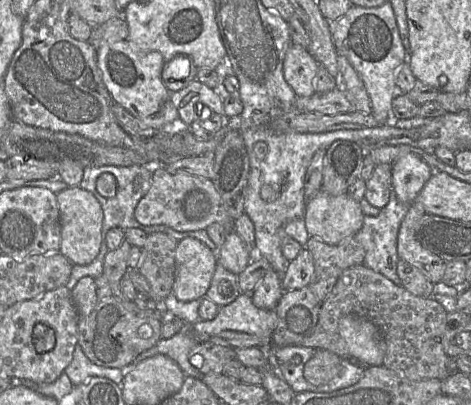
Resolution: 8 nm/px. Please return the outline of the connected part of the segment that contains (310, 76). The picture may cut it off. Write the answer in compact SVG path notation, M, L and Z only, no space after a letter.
M291 44L283 61L286 82L298 97L308 97L315 93L314 77L319 64L308 49Z

